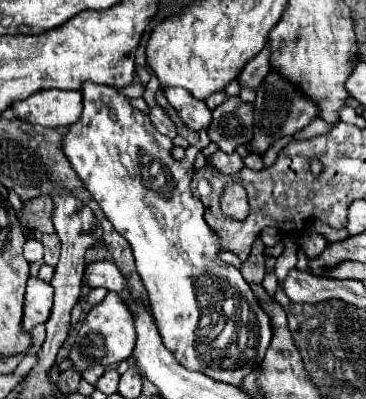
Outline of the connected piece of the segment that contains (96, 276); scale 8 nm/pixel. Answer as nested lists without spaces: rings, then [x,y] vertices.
[[[101,261],[101,263],[89,265],[85,279],[91,287],[105,287],[107,291],[115,291],[115,293],[123,293],[129,289],[127,279],[117,269],[117,265],[111,261]]]

